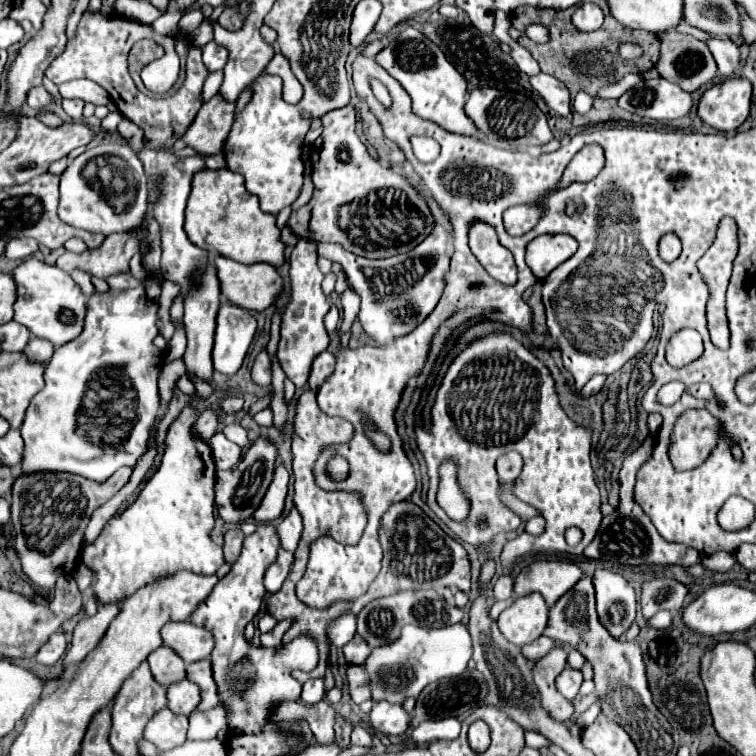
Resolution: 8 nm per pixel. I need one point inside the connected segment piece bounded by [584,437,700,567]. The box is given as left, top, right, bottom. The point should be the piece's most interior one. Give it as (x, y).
(627, 536)

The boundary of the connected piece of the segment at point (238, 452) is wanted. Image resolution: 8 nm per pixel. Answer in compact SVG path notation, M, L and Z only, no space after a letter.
M220 431L210 439L210 447L212 447L218 469L232 469L242 459L242 449L236 443L228 441L224 437L224 433L220 433Z

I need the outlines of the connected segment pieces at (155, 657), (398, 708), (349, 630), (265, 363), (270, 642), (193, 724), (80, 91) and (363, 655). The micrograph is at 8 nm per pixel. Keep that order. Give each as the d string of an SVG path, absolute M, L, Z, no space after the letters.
M160 647L152 651L148 657L148 663L154 679L164 687L186 677L186 663L170 647Z
M378 701L370 713L370 723L376 731L388 737L400 737L410 727L412 715L402 705L392 705L390 701Z
M346 613L346 617L336 619L328 627L328 637L332 645L338 649L342 649L348 641L352 641L354 635L356 635L356 617L352 617L352 613Z
M262 349L252 365L252 379L258 383L258 385L264 385L264 387L270 387L270 381L272 381L272 373L270 373L270 359L268 359L268 353Z
M280 621L280 623L276 623L276 627L274 627L272 631L260 635L260 643L262 643L264 647L276 647L276 645L280 645L282 635L286 633L286 629L288 629L290 623L292 623L292 621Z
M220 701L208 711L196 711L190 715L188 739L212 739L220 729L228 729L228 707Z
M76 79L76 81L60 85L60 95L64 99L84 99L94 105L108 105L110 103L108 93L98 83L88 81L88 79Z
M358 635L352 643L348 643L348 645L344 647L344 655L346 655L346 661L348 661L350 665L362 665L362 663L368 659L368 655L370 655L370 647L368 647L368 643Z

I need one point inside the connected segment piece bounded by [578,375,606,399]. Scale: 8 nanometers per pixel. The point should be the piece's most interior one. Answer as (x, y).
(595, 384)

